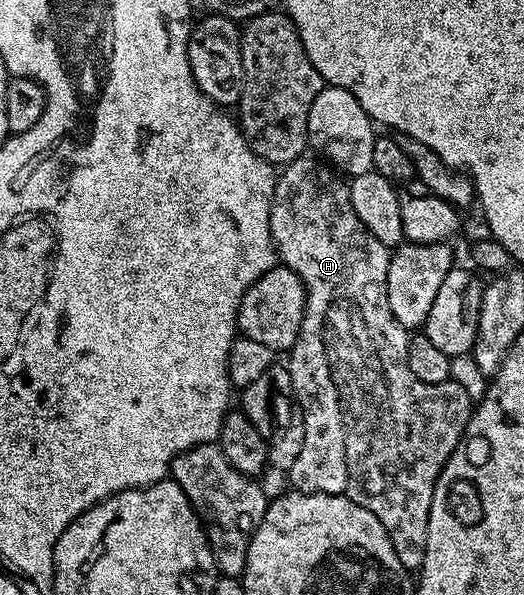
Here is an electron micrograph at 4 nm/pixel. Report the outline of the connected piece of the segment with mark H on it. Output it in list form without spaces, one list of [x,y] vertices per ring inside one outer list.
[[[299,157],[280,171],[273,187],[269,208],[269,227],[273,244],[277,247],[277,257],[284,266],[291,268],[291,272],[295,272],[299,276],[299,280],[303,280],[306,288],[303,324],[299,328],[299,336],[295,340],[293,349],[287,354],[289,375],[293,381],[293,397],[299,407],[300,417],[305,423],[303,452],[299,452],[299,460],[295,460],[295,464],[291,464],[291,468],[287,472],[290,482],[288,485],[294,490],[303,491],[304,494],[343,494],[347,498],[354,498],[356,502],[361,506],[366,506],[371,512],[375,512],[379,524],[383,524],[383,528],[399,556],[399,564],[403,564],[403,568],[407,571],[417,572],[421,569],[427,548],[427,520],[431,512],[433,489],[437,483],[439,472],[447,464],[451,452],[455,452],[459,440],[465,434],[471,413],[471,403],[467,392],[459,384],[455,384],[451,380],[438,386],[423,384],[423,380],[415,380],[411,368],[407,368],[407,348],[411,334],[410,331],[402,328],[399,320],[395,320],[395,316],[391,316],[391,304],[387,304],[387,292],[385,291],[390,251],[383,244],[379,244],[379,240],[370,236],[363,228],[359,216],[355,216],[355,208],[351,206],[346,179],[334,173],[324,161],[318,160],[316,157],[313,157],[314,159],[309,157]]]

